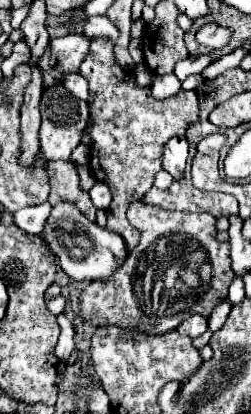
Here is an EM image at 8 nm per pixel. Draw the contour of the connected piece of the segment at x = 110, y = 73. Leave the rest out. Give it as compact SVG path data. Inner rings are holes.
M92 39L90 53L80 65L80 75L90 85L90 169L96 181L106 183L112 191L112 203L108 207L108 229L116 231L128 241L128 251L140 241L140 231L126 219L126 209L132 201L140 201L154 185L156 173L162 169L160 155L164 143L172 135L186 135L188 127L196 123L200 101L196 91L180 91L178 95L158 101L150 87L140 87L130 71L124 71L116 63L114 47L110 39Z

